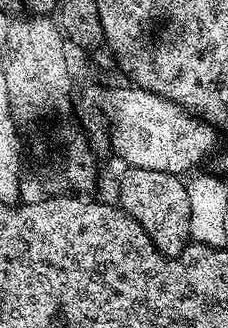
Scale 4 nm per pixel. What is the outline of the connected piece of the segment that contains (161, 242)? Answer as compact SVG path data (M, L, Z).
M128 168L120 180L119 207L124 209L154 242L163 256L180 256L184 247L192 240L190 234L190 197L186 194L186 183L177 173L162 170Z

